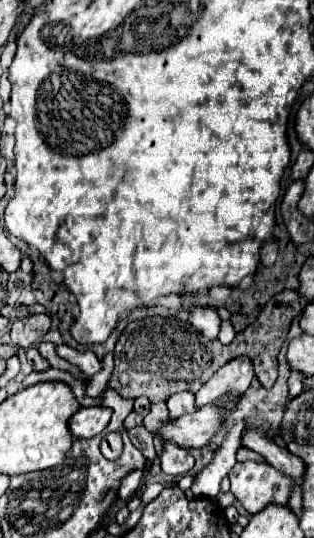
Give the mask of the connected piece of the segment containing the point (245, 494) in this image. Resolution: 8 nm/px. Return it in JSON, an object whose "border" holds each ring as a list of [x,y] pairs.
{"border":[[[245,461],[235,463],[229,471],[231,493],[245,507],[249,515],[263,511],[269,503],[287,505],[295,481],[273,469],[265,461]]]}

